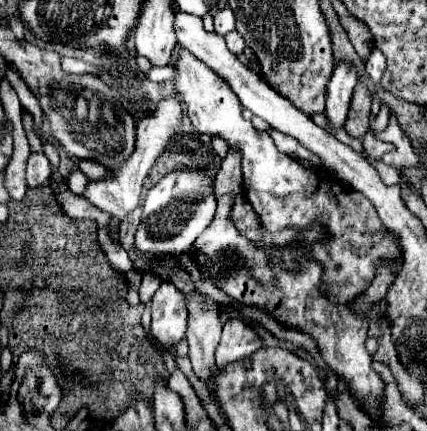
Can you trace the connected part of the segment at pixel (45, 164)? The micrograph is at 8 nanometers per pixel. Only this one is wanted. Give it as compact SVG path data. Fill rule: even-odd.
M33 153L27 161L27 185L41 185L51 175L51 163L43 153Z

